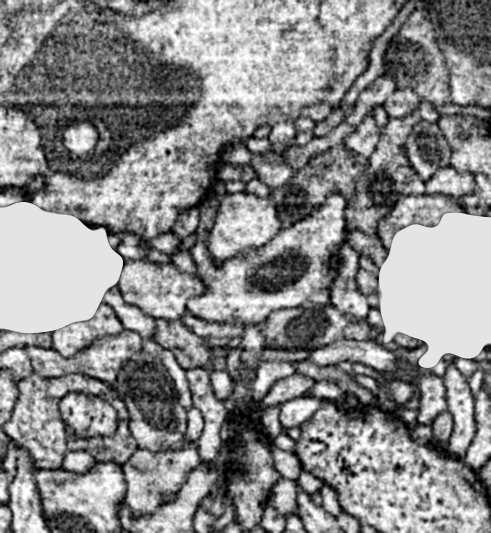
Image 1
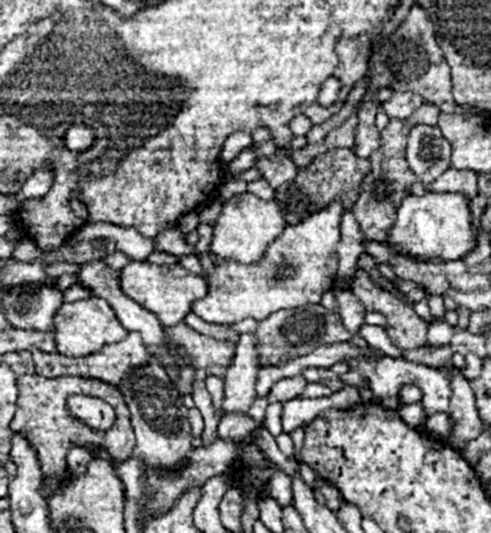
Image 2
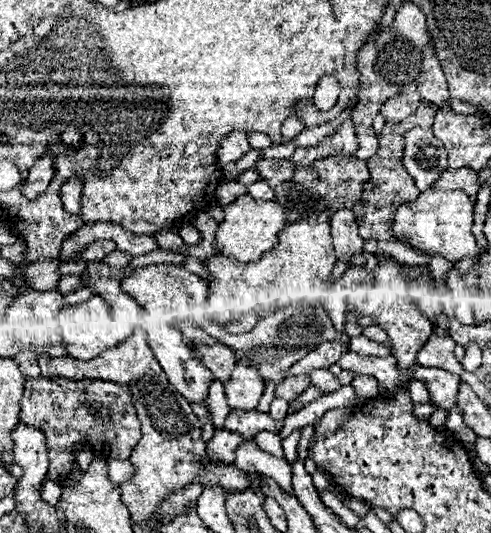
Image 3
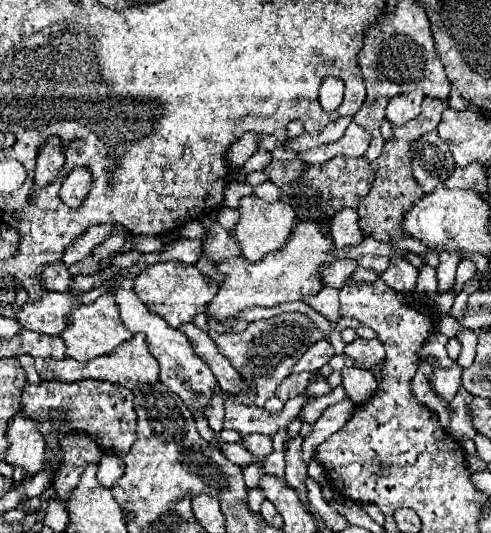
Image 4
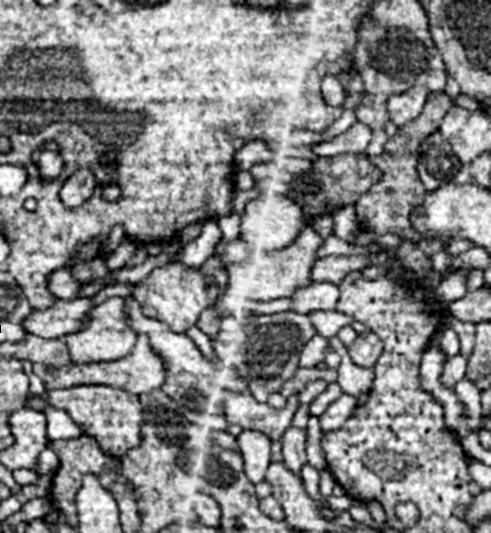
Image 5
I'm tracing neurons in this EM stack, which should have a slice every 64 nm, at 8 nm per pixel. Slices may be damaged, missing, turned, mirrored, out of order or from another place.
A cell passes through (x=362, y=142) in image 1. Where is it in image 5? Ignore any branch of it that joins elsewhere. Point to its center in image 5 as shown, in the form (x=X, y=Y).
(x=396, y=50)

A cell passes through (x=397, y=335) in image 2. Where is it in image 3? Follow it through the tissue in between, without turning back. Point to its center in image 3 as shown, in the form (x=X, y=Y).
(x=408, y=330)

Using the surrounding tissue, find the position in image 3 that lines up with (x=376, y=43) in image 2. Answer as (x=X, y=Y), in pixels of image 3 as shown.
(x=372, y=43)

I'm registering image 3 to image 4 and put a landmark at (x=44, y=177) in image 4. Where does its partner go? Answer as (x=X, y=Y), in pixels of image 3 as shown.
(x=40, y=177)

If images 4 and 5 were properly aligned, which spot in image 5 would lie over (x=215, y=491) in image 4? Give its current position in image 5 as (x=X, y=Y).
(x=216, y=487)

